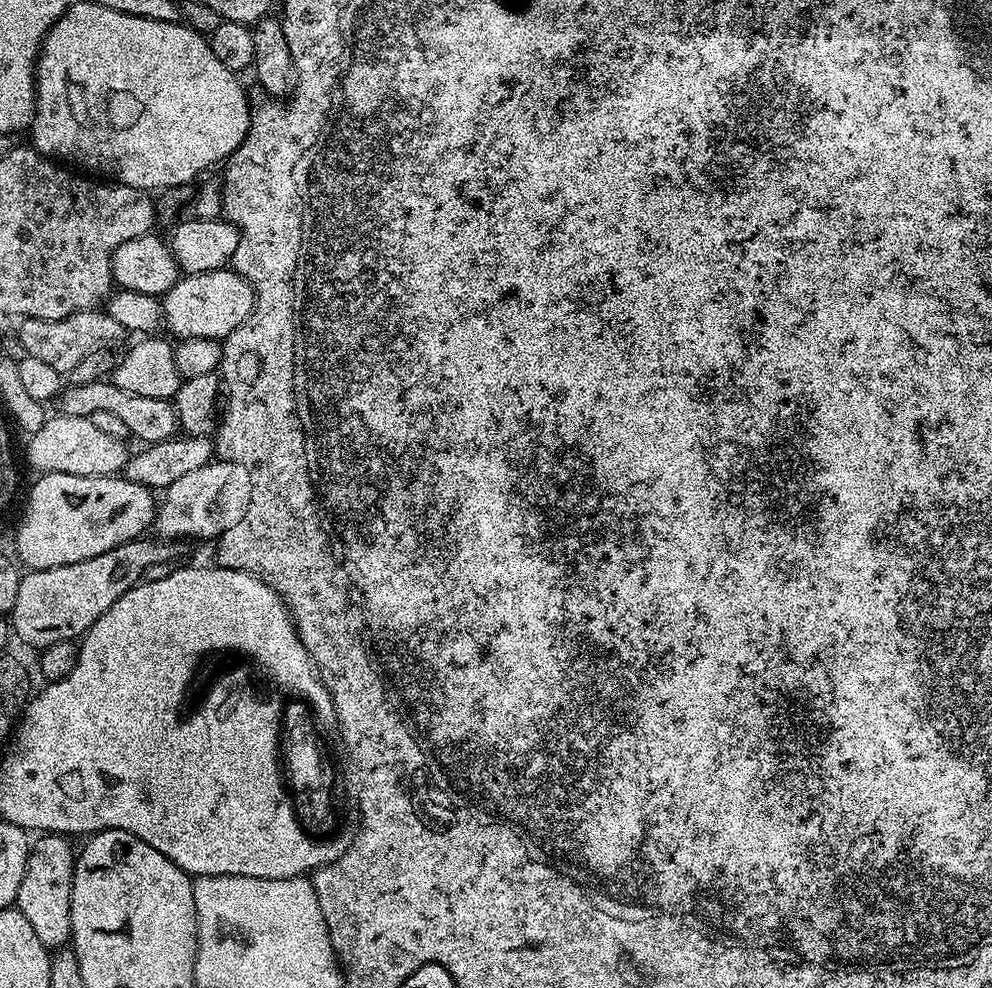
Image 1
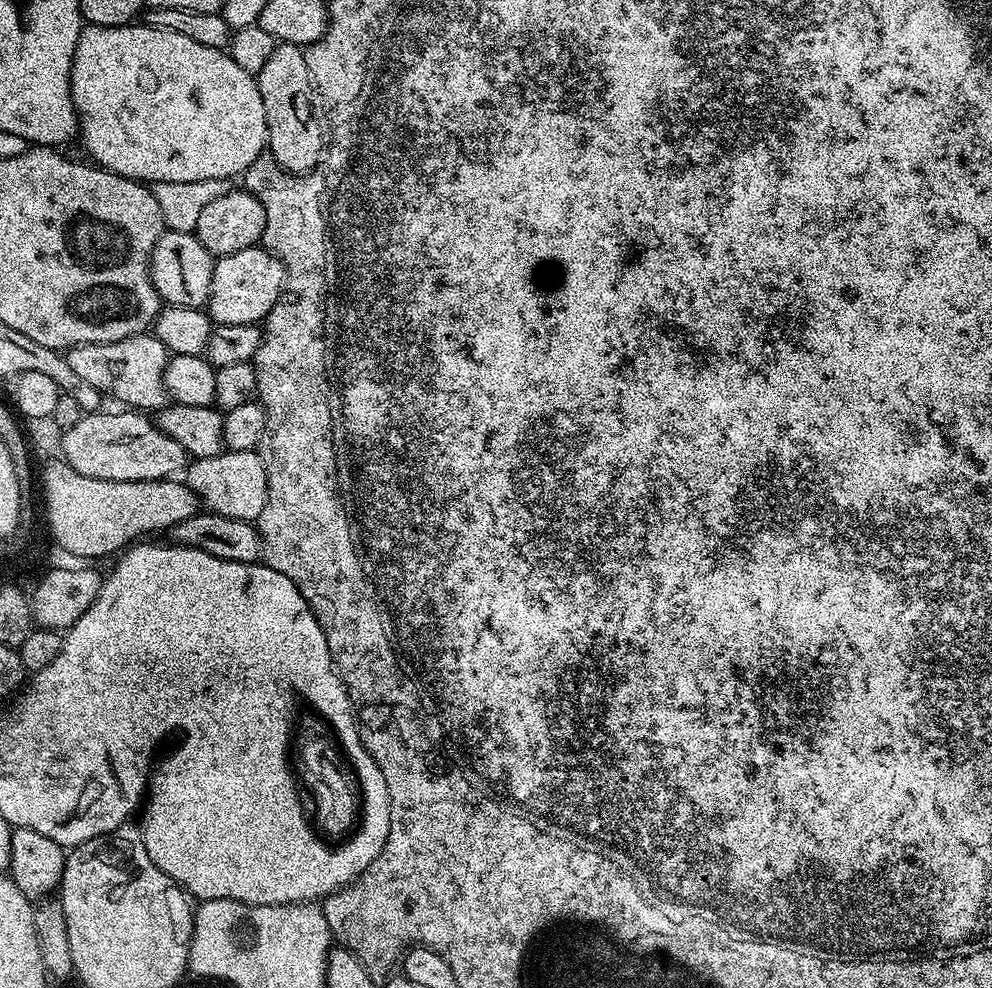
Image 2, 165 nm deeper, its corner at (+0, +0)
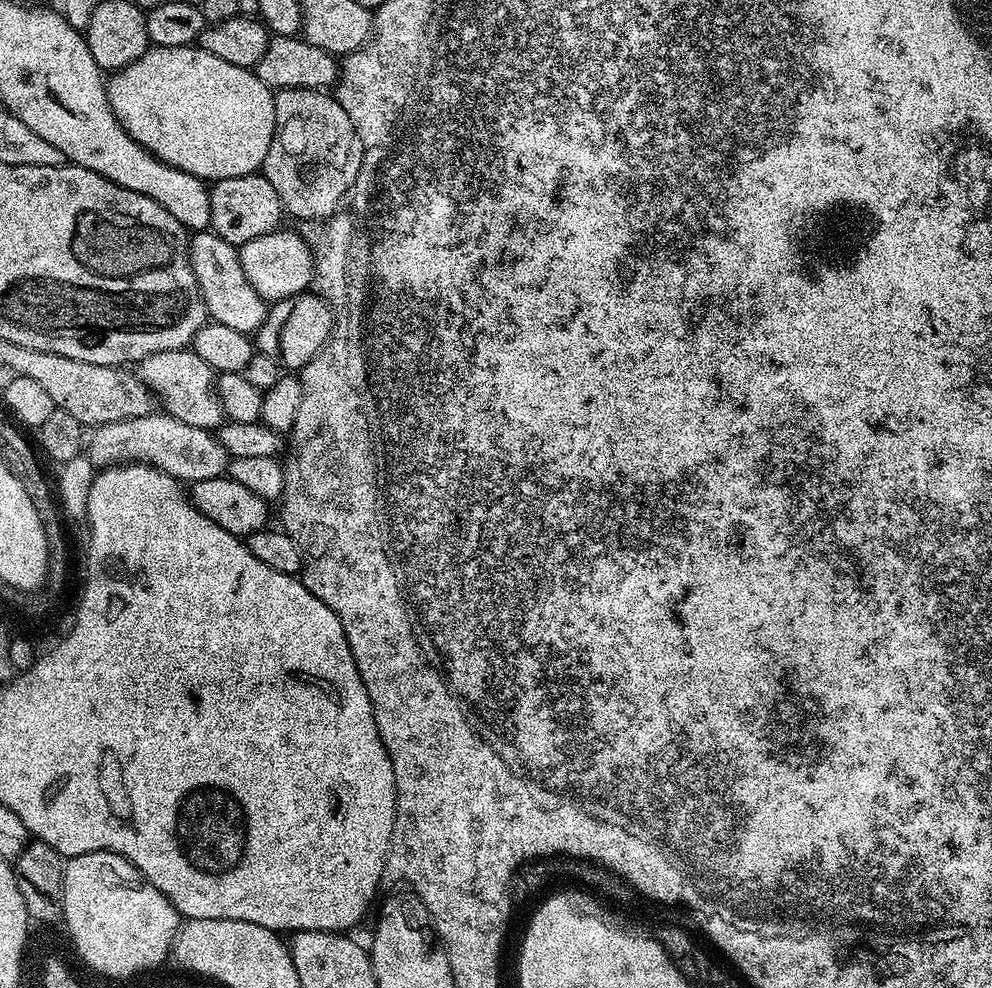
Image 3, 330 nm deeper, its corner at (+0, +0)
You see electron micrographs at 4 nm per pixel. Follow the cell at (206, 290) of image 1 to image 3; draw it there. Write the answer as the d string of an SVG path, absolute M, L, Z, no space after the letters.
M284 231L267 232L262 234L262 238L254 238L250 242L239 245L238 248L242 270L250 282L250 286L266 302L275 302L287 296L297 296L298 293L305 291L312 284L312 250L308 246L308 241L299 231Z

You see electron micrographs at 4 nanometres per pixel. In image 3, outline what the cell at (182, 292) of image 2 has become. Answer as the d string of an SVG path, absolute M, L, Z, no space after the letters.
M200 230L188 241L188 261L209 317L215 323L230 326L230 330L245 334L255 333L264 321L266 301L250 286L242 270L237 245L218 238L211 230Z

